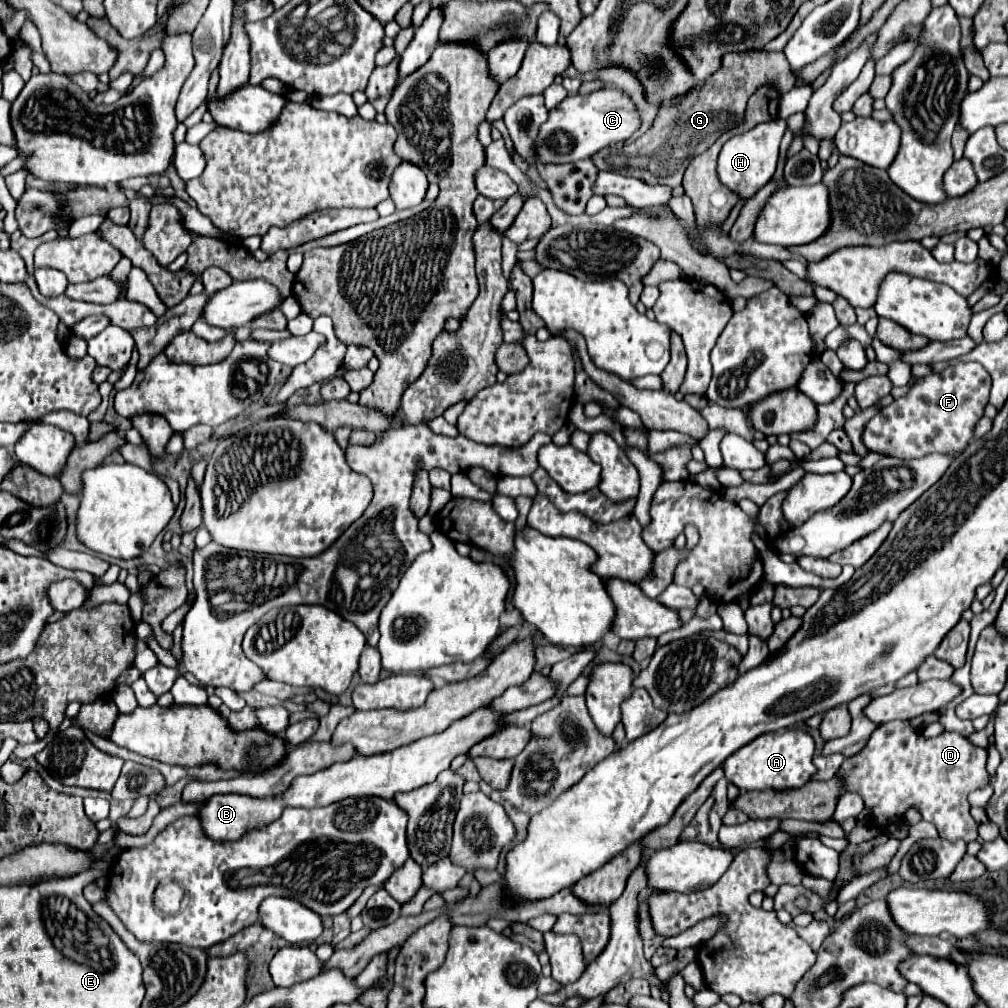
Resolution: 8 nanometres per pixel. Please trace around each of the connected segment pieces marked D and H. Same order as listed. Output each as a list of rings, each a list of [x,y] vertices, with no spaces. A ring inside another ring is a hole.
[[[895,720],[895,722],[885,722],[877,730],[873,730],[871,738],[867,740],[867,746],[859,750],[859,754],[847,758],[843,766],[839,768],[837,778],[841,778],[841,794],[855,792],[863,798],[865,806],[871,810],[871,820],[879,828],[887,828],[891,824],[897,824],[903,820],[905,812],[915,808],[919,810],[921,818],[935,824],[937,832],[941,838],[947,838],[949,842],[971,842],[977,840],[977,822],[971,816],[971,806],[967,802],[967,796],[973,790],[985,788],[991,784],[991,774],[987,772],[987,750],[973,746],[967,742],[965,736],[957,732],[943,732],[935,738],[925,738],[921,730],[913,728],[911,722]]]
[[[777,118],[775,122],[757,124],[755,128],[729,138],[719,152],[719,178],[721,178],[721,182],[727,188],[731,188],[733,192],[737,192],[741,198],[751,198],[773,176],[773,172],[777,168],[777,160],[779,160],[779,144],[781,144],[785,130],[787,130],[785,120]]]

